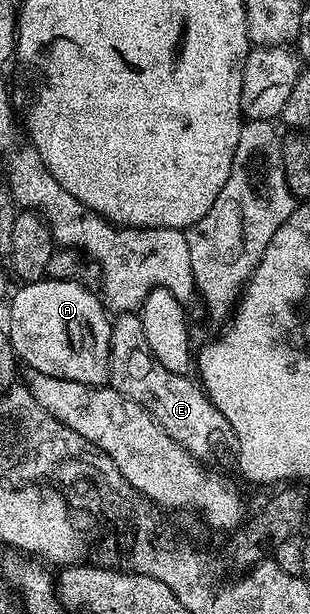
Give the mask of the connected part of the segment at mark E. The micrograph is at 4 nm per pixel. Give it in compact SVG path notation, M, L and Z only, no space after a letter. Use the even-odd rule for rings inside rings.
M120 313L111 320L112 332L110 333L110 385L122 397L130 397L130 401L138 401L150 413L156 424L162 428L166 434L178 445L182 445L185 450L199 461L207 461L216 455L216 446L220 439L229 438L232 435L232 427L226 421L224 414L213 405L201 384L193 381L187 375L170 373L158 362L158 357L150 353L150 345L146 345L146 332L142 329L142 321L139 314Z

